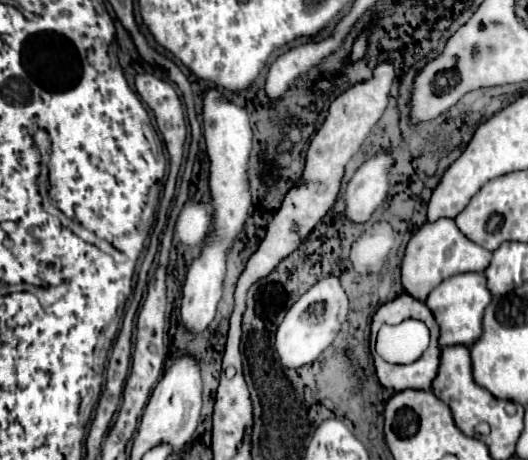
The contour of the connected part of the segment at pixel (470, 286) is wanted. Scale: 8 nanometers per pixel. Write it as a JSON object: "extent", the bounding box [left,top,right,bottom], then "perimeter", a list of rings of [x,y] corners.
{"extent":[427,273,491,347],"perimeter":[[[463,273],[463,275],[453,275],[445,281],[441,281],[427,297],[427,307],[435,315],[435,321],[439,323],[441,337],[439,337],[439,347],[447,345],[465,345],[471,347],[479,335],[481,335],[481,319],[483,319],[483,309],[491,301],[491,293],[487,291],[485,285],[485,273]]]}

